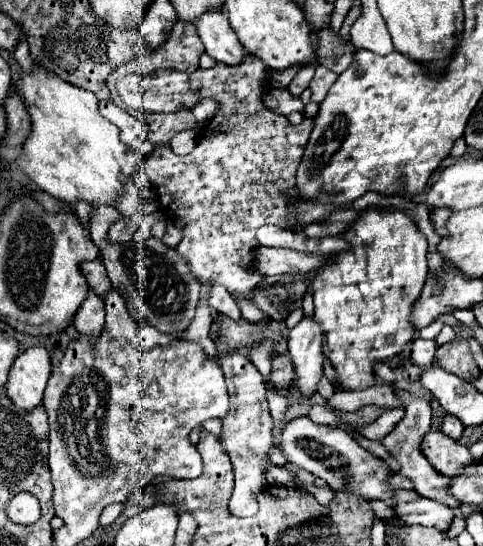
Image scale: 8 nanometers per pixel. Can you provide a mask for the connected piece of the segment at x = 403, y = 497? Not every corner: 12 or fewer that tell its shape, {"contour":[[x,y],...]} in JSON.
{"contour":[[396,490],[394,524],[448,530],[452,510],[414,490]]}

